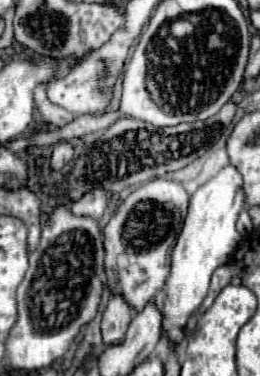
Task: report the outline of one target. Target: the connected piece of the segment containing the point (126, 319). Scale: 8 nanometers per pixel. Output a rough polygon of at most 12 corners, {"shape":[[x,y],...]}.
{"shape":[[110,296],[102,316],[106,346],[124,342],[132,314],[122,296]]}

